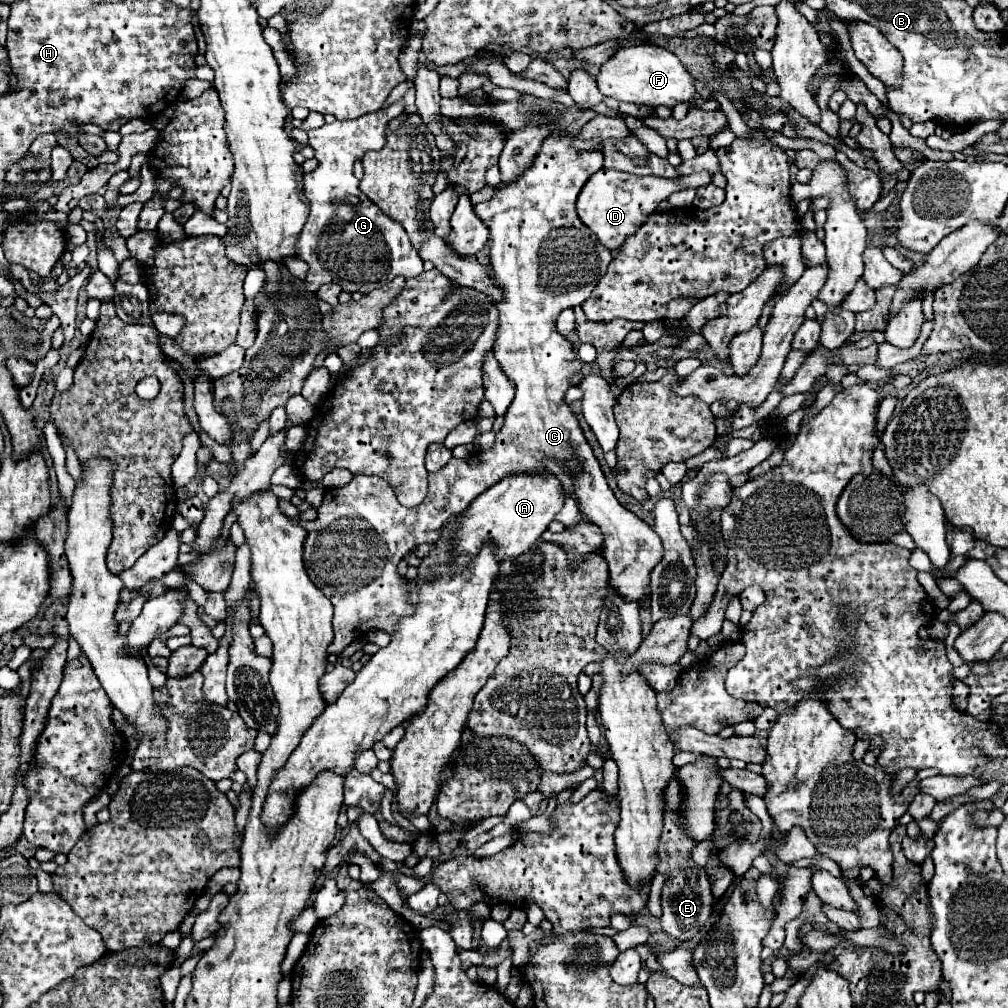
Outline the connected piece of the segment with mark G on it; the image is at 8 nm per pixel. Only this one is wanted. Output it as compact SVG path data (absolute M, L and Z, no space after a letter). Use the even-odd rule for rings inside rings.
M398 100L390 108L358 120L334 120L332 124L308 132L310 146L316 150L316 160L320 162L314 172L304 174L304 194L310 200L312 212L296 242L298 258L310 266L306 276L308 292L316 292L322 284L332 282L344 292L368 294L396 276L418 276L422 272L422 258L410 246L408 234L358 190L358 180L352 172L354 162L364 158L368 150L380 150L384 146L386 124L390 118L402 114L404 108L404 100ZM348 246L352 252L346 252ZM346 260L354 266L346 266Z

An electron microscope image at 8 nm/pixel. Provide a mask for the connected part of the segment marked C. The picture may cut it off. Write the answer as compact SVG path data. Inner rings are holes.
M546 138L540 154L534 164L512 184L506 184L502 190L494 192L494 198L484 204L476 204L474 212L490 230L490 262L494 272L494 282L504 290L504 300L496 304L500 312L500 326L496 334L494 356L500 362L502 370L516 384L516 396L512 406L506 412L504 426L496 434L496 440L490 450L474 452L474 458L458 460L452 458L440 472L430 474L430 486L426 500L416 508L406 508L396 502L394 490L386 480L378 476L354 476L348 486L328 488L324 492L322 506L318 508L318 518L312 522L302 522L298 518L292 524L306 528L308 536L304 540L304 566L322 594L334 604L334 640L328 646L328 654L342 654L342 650L354 640L362 638L366 632L380 628L388 634L394 634L398 620L414 614L414 606L406 604L406 582L398 578L396 566L404 554L414 550L418 544L434 544L448 524L450 518L462 514L468 504L480 496L490 486L498 484L502 478L514 474L544 474L546 460L556 462L572 480L572 498L578 504L580 514L584 514L592 524L596 524L604 534L602 556L610 568L610 586L626 600L642 604L650 596L650 570L662 560L664 548L660 536L638 516L628 512L610 490L596 456L592 454L590 444L586 442L576 414L564 400L564 394L570 386L578 386L584 378L582 360L578 358L570 340L558 334L554 322L564 308L580 306L594 290L598 280L606 274L606 268L612 260L610 250L606 250L590 232L588 226L576 216L576 198L586 184L586 178L602 168L600 152L576 152L570 142L574 138Z

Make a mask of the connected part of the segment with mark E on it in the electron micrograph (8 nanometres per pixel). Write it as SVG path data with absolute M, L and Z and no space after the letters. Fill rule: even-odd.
M672 778L664 796L666 796L666 810L664 810L664 832L662 832L660 850L658 850L658 856L660 856L658 872L668 874L668 880L662 888L660 924L662 924L662 932L666 932L670 938L678 942L688 942L696 938L696 934L712 914L710 880L706 876L706 870L690 860L694 842L690 842L690 838L686 838L686 834L682 834L678 826L678 806L682 804L682 798L684 798L680 782Z

